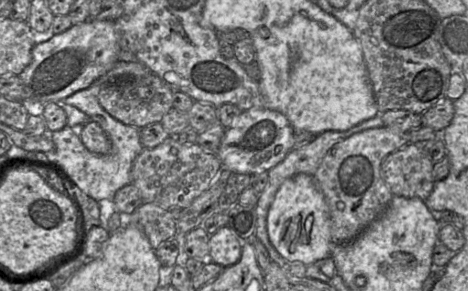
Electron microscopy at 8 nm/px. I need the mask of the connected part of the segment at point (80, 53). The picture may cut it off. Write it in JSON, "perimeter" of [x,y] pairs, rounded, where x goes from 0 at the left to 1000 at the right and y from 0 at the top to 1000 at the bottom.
{"perimeter":[[[186,69],[154,86],[145,103],[113,120],[100,141],[75,151],[66,175],[64,220],[38,258],[53,299],[53,344],[47,354],[60,357],[62,395],[90,395],[90,364],[94,357],[135,351],[156,320],[188,302],[214,268],[224,268],[248,220],[252,182],[259,175],[256,131],[244,76],[233,69]]]}

